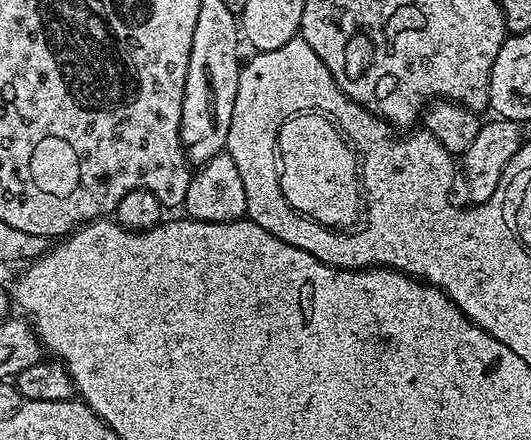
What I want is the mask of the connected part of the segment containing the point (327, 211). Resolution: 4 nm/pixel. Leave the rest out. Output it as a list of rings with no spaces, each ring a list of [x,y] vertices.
[[[296,113],[289,117],[278,132],[276,152],[278,185],[296,211],[328,229],[346,231],[359,224],[364,213],[364,194],[358,158],[327,114]]]

